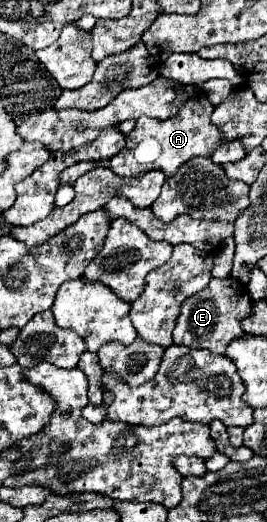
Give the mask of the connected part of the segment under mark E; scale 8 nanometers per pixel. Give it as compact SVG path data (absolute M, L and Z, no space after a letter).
M232 277L212 279L206 289L188 297L182 303L174 329L174 343L194 349L208 349L212 353L224 355L226 343L244 333L240 321L242 317L248 315L248 311L250 311L250 295L242 283L238 283Z

